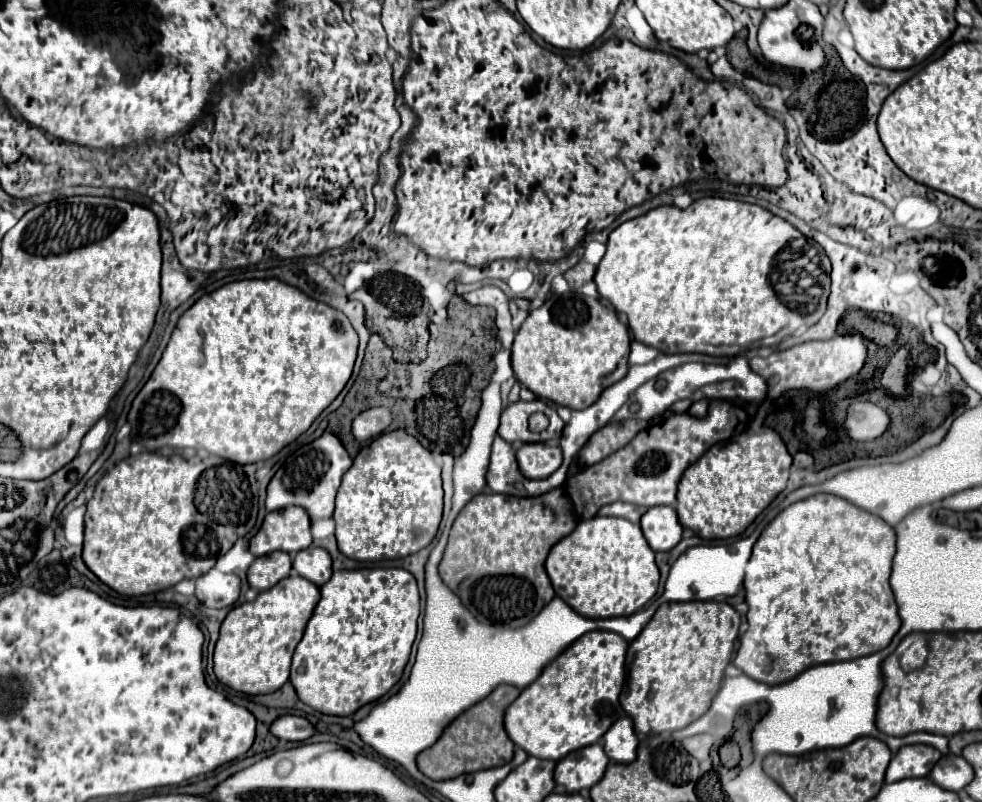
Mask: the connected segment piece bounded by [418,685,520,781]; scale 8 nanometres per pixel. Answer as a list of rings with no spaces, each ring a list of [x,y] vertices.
[[[498,685],[486,699],[458,715],[442,733],[442,737],[426,751],[418,755],[418,769],[434,779],[452,779],[462,773],[478,771],[478,769],[490,769],[498,765],[506,765],[514,755],[514,743],[508,739],[504,731],[504,711],[506,707],[520,695],[518,687],[512,685]]]

